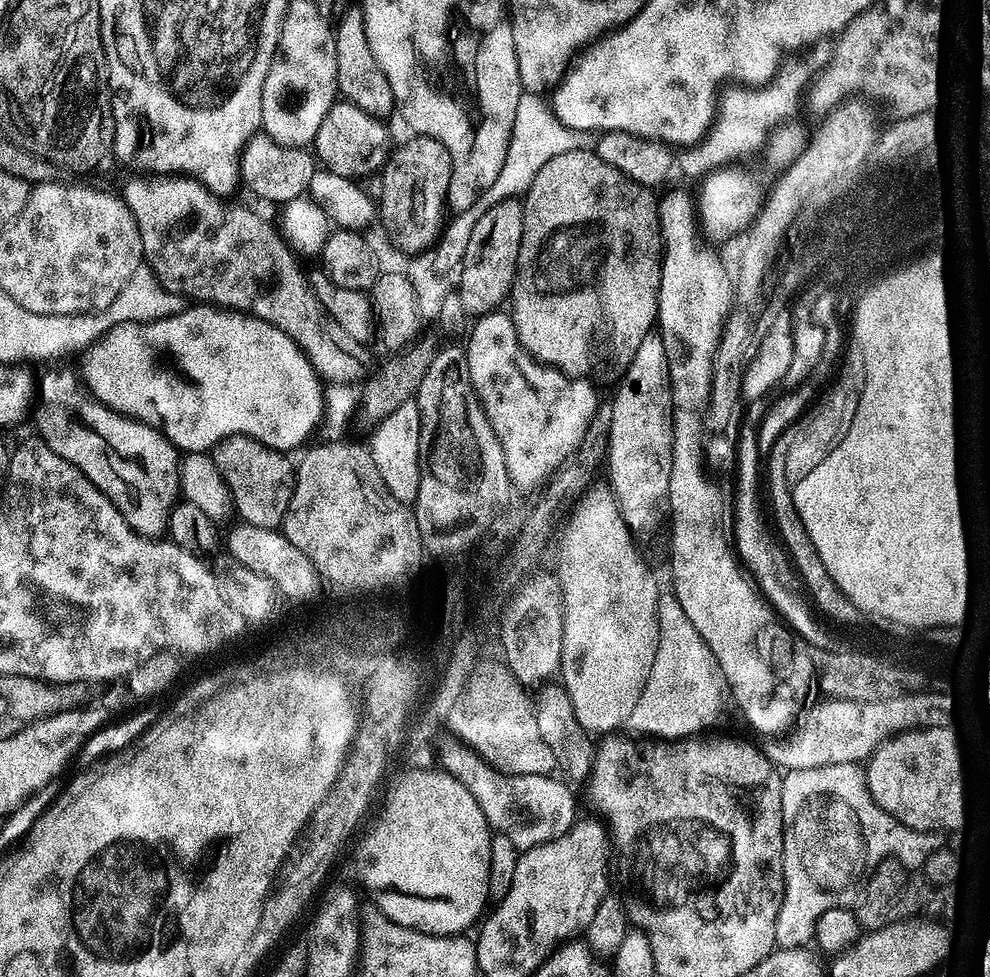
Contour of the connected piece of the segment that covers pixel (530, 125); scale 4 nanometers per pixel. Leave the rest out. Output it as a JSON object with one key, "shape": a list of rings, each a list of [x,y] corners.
{"shape":[[[532,98],[526,106],[516,110],[516,117],[512,123],[512,136],[508,140],[506,158],[502,162],[502,170],[498,170],[498,178],[494,178],[494,186],[490,186],[480,195],[479,203],[484,208],[494,206],[503,200],[523,197],[528,191],[530,182],[534,180],[534,174],[550,162],[558,154],[566,154],[570,150],[578,150],[587,145],[589,133],[571,128],[562,123],[556,113],[552,111],[547,103],[539,104],[539,99]]]}

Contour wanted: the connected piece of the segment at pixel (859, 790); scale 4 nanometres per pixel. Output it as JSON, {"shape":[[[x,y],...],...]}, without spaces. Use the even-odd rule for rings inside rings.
{"shape":[[[830,764],[808,770],[794,768],[783,773],[780,785],[782,786],[782,822],[784,823],[784,897],[778,910],[778,922],[774,926],[774,938],[776,948],[803,948],[813,943],[818,918],[822,918],[826,910],[845,907],[849,903],[847,901],[848,888],[854,887],[856,883],[859,885],[865,879],[866,873],[875,868],[877,864],[883,864],[889,858],[895,857],[892,855],[903,844],[908,844],[914,839],[914,833],[905,824],[898,822],[890,814],[886,814],[886,810],[877,806],[872,795],[868,793],[868,778],[865,769],[860,764]]]}

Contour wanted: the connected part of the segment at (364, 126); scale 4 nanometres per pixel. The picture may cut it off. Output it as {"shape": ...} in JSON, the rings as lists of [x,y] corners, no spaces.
{"shape":[[[337,99],[318,126],[314,141],[315,159],[336,175],[361,178],[367,172],[379,173],[390,155],[389,145],[384,145],[388,140],[388,132],[380,124],[383,123],[377,117],[366,115],[349,100]]]}

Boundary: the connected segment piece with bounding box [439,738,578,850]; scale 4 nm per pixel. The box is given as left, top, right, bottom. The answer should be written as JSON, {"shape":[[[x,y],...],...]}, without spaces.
{"shape":[[[448,739],[440,744],[439,767],[455,776],[458,782],[462,782],[462,786],[466,786],[466,790],[470,790],[470,794],[474,794],[474,802],[478,802],[488,827],[495,835],[508,838],[517,850],[553,840],[577,823],[576,802],[571,790],[567,788],[569,785],[563,779],[555,780],[556,776],[552,774],[509,776],[493,768],[461,739]]]}

